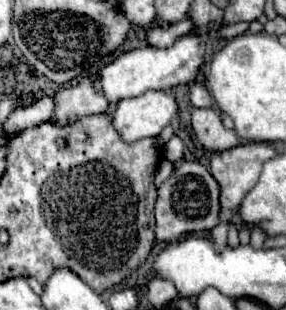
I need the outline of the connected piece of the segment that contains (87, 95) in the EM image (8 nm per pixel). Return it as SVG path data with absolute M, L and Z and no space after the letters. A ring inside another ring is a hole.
M85 78L77 86L59 90L55 100L55 110L51 114L51 122L59 126L67 126L71 122L77 122L83 116L103 114L109 106L109 102L103 98L103 94L93 90L95 78Z

